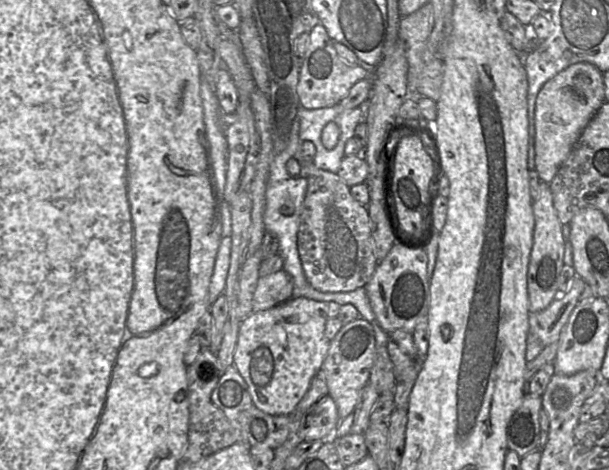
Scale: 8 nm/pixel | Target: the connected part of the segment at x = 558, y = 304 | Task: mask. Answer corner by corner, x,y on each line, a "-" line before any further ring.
575,276
568,292
557,291
557,298
546,309
529,313
526,361
533,361
546,346
558,342
586,285
580,276

